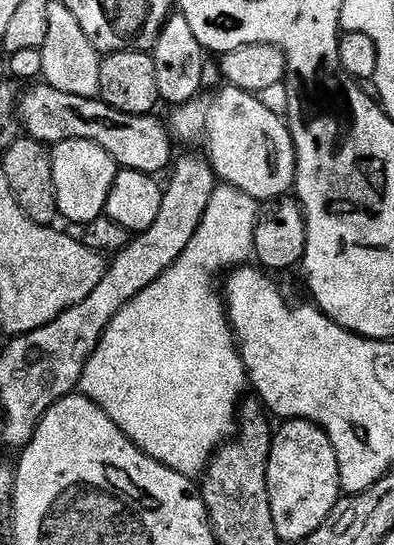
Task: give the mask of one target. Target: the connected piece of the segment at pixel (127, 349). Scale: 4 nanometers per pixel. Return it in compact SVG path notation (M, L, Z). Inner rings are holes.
M217 186L210 205L206 205L202 225L190 237L182 257L112 318L80 378L79 394L94 401L139 451L189 477L199 476L216 448L233 434L238 408L246 395L244 387L246 391L249 386L248 371L232 334L218 283L216 287L216 275L223 276L253 258L257 210L257 200L238 188Z

